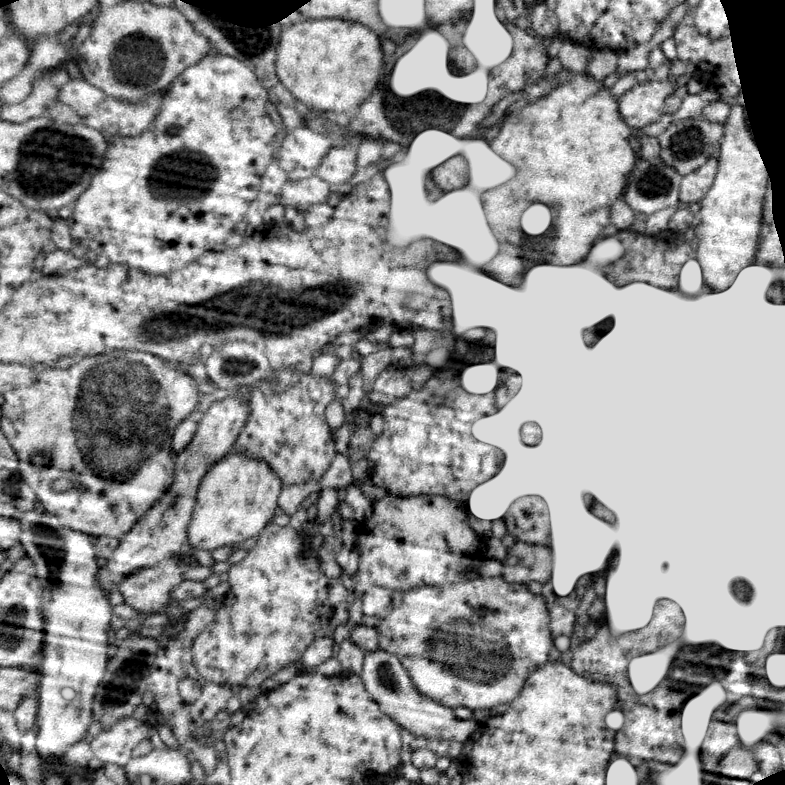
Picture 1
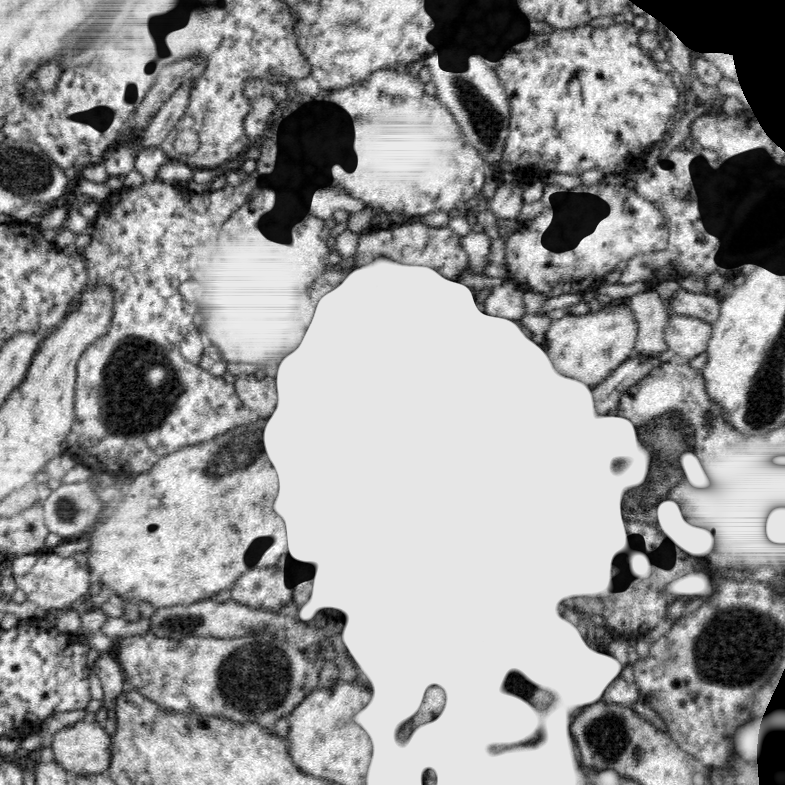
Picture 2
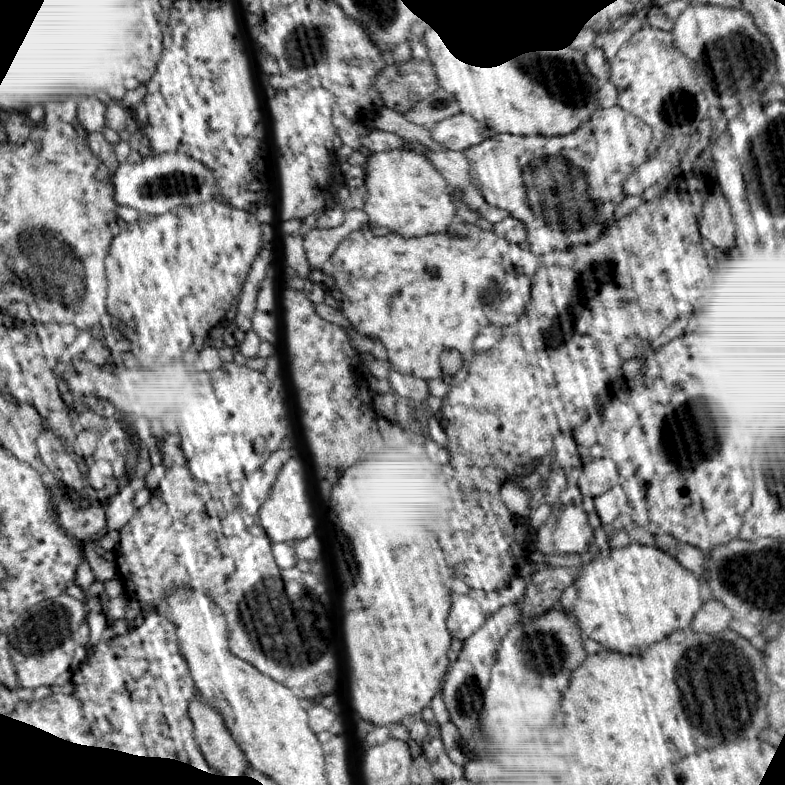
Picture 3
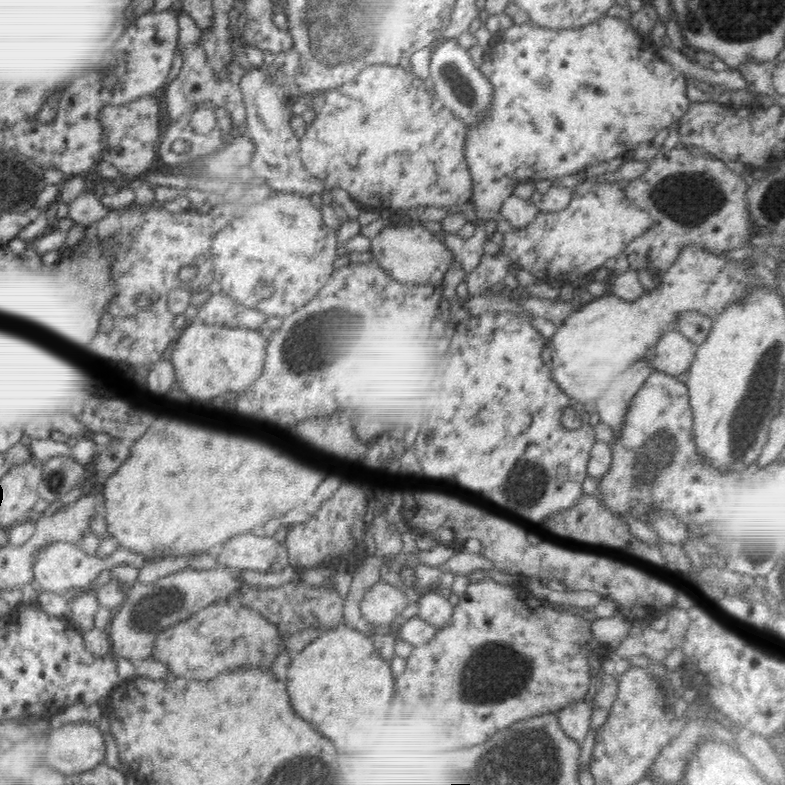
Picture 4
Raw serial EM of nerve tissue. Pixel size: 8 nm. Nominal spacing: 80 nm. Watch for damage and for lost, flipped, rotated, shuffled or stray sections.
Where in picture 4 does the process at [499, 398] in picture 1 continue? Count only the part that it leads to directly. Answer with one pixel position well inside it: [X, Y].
[205, 361]

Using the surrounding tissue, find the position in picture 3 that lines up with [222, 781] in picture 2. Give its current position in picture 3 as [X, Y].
[627, 732]

